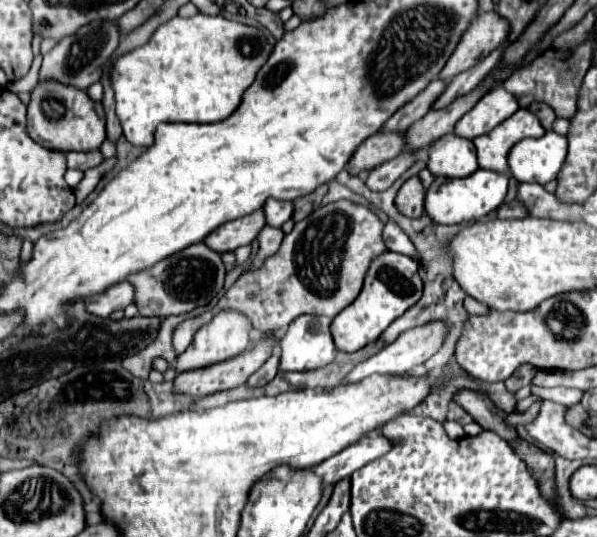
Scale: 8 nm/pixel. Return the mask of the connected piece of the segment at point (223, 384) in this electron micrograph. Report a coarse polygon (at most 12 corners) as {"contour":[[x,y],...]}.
{"contour":[[267,339],[231,361],[179,373],[173,391],[199,399],[239,387],[271,357]]}

